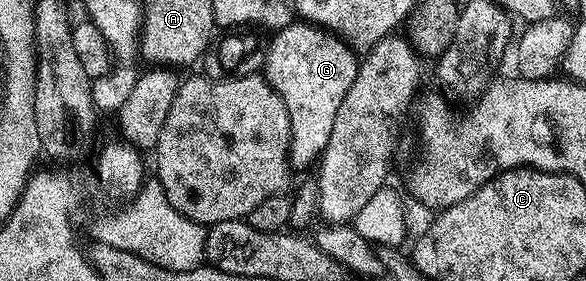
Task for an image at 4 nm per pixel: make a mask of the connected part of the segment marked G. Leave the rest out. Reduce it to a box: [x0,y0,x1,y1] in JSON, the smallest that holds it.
[262,21,360,168]

